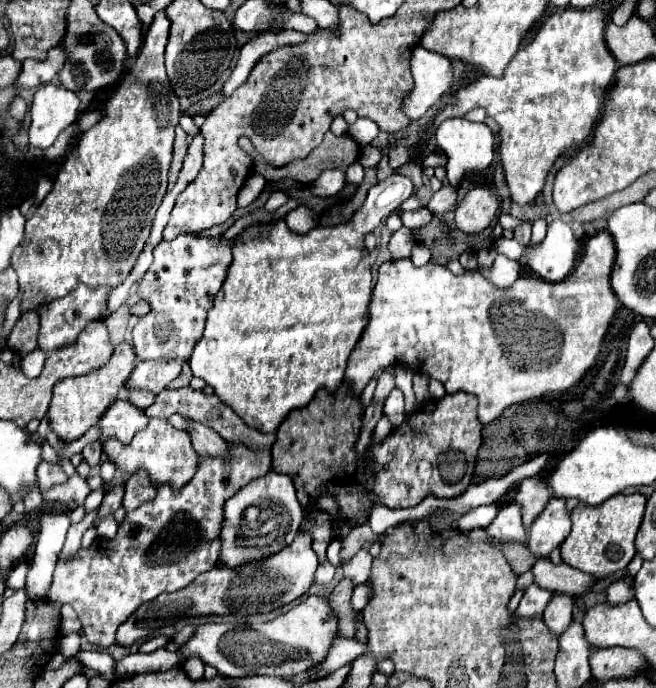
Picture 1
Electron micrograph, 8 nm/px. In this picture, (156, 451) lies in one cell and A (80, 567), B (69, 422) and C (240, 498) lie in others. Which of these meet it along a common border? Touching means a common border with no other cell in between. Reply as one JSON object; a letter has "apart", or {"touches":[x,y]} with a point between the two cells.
{"A":{"touches":[186,484]},"B":"apart","C":"apart"}

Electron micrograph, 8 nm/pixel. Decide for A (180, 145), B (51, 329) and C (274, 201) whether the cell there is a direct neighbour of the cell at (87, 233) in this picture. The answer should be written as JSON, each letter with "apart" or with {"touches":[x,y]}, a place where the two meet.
{"A":{"touches":[171,156]},"B":{"touches":[73,289]},"C":"apart"}

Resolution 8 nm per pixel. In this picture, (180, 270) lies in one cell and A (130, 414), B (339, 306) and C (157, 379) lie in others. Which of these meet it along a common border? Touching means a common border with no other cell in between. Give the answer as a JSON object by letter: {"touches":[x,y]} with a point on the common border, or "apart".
{"A":"apart","B":{"touches":[212,300]},"C":{"touches":[162,358]}}

